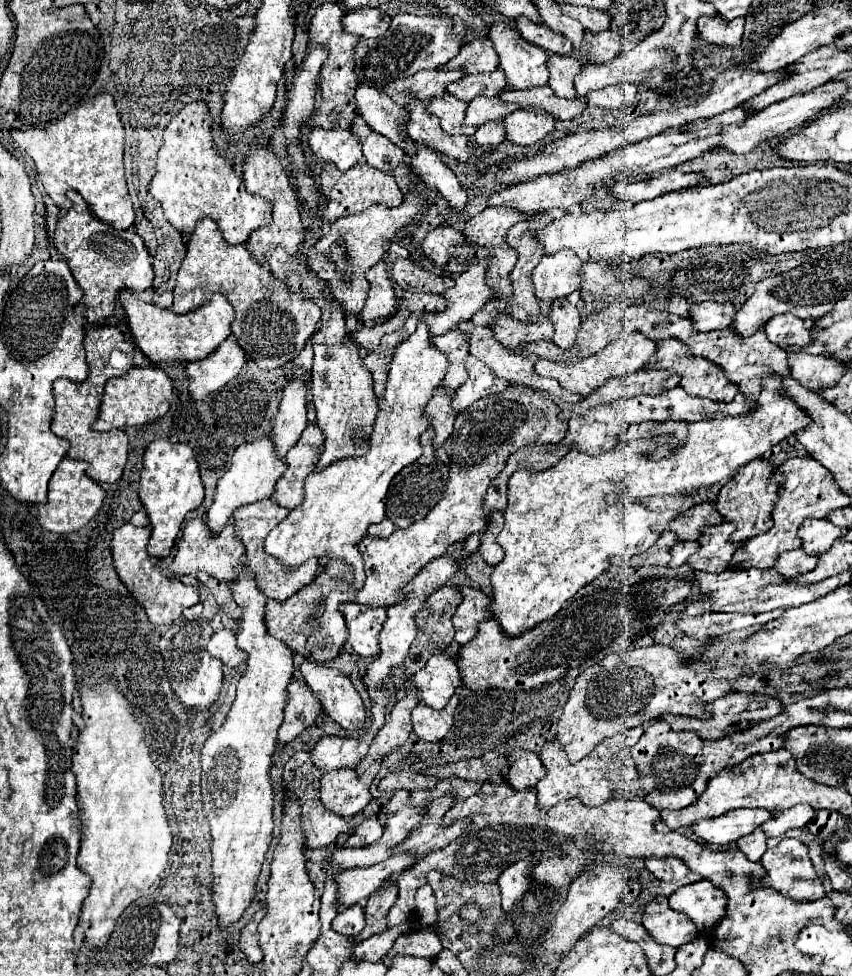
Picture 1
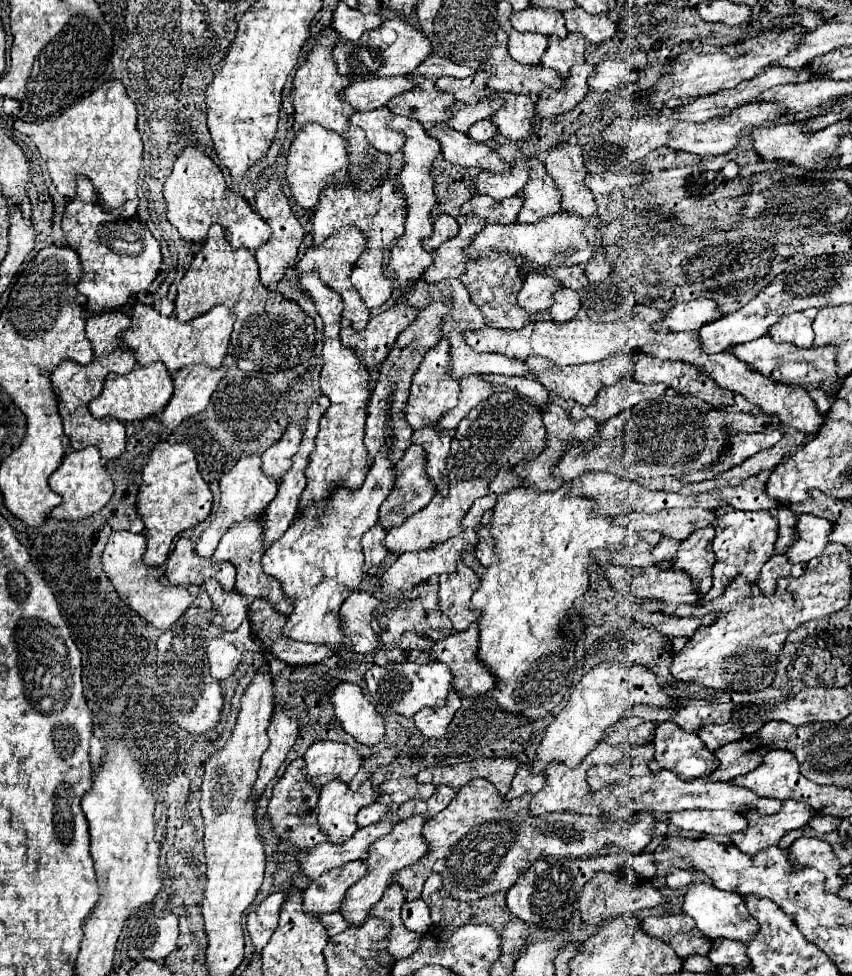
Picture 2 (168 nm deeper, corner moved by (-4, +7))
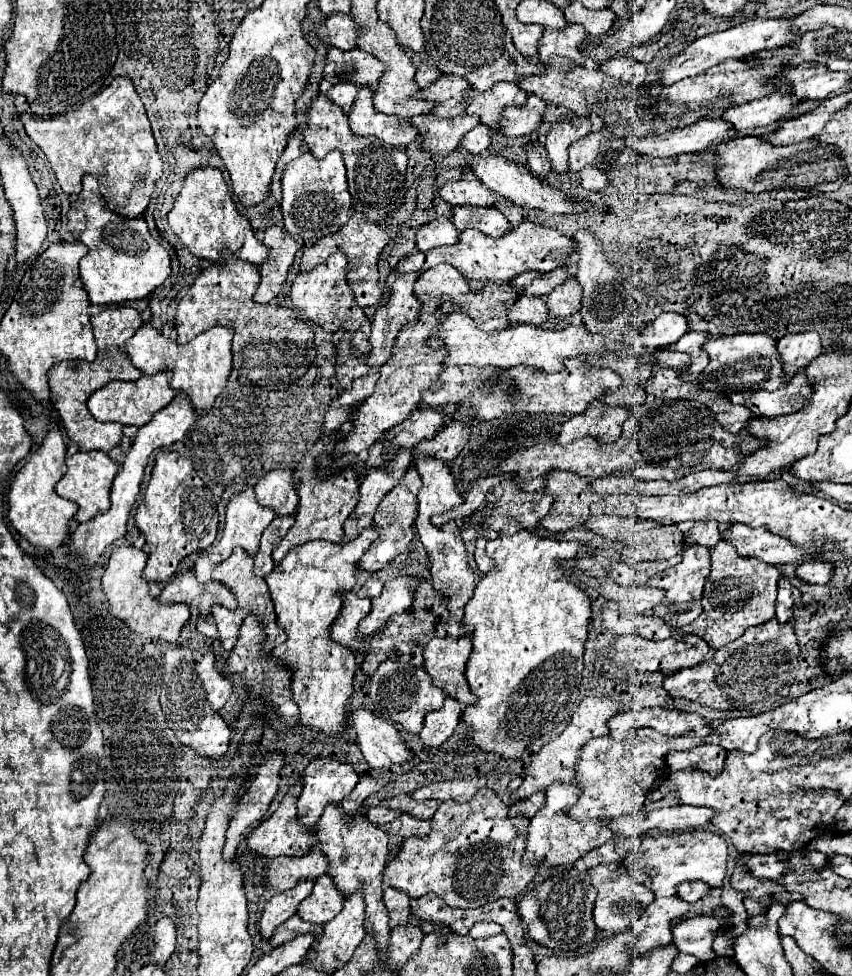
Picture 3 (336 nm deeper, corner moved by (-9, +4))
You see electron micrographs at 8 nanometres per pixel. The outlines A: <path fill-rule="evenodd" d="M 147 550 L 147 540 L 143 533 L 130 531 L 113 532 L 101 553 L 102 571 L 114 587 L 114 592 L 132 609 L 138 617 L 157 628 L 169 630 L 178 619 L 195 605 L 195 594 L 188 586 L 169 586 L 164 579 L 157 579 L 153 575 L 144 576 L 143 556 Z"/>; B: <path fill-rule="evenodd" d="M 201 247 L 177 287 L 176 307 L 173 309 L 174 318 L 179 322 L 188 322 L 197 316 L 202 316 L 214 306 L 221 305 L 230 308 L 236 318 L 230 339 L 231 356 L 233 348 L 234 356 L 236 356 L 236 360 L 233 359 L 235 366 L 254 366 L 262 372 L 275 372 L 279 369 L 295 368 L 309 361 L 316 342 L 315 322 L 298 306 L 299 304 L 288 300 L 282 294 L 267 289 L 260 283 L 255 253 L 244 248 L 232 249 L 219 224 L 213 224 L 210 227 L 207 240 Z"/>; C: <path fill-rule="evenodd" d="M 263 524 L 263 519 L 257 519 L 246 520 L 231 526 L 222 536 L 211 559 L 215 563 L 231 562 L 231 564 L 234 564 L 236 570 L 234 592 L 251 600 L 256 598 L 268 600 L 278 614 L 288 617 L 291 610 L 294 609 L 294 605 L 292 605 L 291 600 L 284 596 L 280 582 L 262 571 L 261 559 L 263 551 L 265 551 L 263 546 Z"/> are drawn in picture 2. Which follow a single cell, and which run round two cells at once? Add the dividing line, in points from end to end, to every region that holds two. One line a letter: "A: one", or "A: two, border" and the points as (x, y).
A: one
B: one
C: one

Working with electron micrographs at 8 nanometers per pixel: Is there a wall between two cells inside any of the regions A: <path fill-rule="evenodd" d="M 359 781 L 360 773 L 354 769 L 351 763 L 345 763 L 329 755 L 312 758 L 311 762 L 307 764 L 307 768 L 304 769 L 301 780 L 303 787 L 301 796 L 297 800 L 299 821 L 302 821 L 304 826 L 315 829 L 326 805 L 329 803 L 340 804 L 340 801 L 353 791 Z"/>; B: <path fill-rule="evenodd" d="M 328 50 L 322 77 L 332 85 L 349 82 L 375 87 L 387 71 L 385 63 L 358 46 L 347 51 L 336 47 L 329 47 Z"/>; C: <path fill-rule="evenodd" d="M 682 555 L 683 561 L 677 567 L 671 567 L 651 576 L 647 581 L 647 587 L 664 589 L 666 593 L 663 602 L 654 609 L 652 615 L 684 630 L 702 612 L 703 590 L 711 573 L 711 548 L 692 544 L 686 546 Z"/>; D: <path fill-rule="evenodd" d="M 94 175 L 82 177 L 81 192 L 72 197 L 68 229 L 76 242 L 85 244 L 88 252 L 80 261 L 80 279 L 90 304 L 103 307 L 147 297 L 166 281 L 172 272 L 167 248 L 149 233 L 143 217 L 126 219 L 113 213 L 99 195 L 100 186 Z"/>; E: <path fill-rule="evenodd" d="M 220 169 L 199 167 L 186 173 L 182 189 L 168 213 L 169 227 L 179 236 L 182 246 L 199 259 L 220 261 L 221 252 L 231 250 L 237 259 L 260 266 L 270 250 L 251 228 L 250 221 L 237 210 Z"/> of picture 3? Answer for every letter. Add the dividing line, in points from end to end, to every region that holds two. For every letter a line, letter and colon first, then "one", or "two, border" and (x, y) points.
A: one
B: one
C: one
D: one
E: one

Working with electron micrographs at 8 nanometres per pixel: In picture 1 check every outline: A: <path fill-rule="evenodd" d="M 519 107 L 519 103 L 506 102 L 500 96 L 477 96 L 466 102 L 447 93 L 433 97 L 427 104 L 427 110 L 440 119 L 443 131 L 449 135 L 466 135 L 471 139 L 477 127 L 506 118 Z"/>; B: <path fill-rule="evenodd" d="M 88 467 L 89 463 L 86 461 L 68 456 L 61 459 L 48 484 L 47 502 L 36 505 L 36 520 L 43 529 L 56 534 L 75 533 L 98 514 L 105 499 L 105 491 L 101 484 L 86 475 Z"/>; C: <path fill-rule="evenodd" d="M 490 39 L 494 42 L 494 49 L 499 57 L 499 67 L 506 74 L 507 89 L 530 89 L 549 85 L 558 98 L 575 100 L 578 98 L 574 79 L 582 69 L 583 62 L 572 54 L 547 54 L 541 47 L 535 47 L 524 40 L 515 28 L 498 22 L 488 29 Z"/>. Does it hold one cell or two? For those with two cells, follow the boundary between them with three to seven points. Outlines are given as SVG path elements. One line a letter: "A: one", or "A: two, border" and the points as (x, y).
A: two, border (468, 102), (463, 121), (467, 125), (474, 125), (476, 127)
B: one
C: two, border (549, 54), (546, 60), (548, 84)

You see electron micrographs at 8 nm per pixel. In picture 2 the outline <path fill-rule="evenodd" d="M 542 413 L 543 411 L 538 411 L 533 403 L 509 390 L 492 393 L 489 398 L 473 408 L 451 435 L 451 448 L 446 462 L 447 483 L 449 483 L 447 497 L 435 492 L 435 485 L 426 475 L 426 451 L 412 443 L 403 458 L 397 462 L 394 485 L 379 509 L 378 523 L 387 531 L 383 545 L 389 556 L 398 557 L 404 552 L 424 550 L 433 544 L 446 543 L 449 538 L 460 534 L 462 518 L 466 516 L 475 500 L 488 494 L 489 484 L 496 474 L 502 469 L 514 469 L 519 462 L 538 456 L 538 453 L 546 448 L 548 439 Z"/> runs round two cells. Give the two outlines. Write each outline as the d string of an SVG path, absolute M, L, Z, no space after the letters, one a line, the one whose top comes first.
M509 390L492 393L473 408L451 435L446 462L447 497L436 493L427 506L412 514L404 524L387 531L383 545L389 556L424 550L433 544L446 543L449 538L460 534L462 518L475 500L488 494L489 484L496 474L502 469L514 469L519 462L538 456L546 448L548 439L542 413L533 403Z
M411 444L404 453L403 458L397 462L395 466L394 485L390 490L390 495L386 501L380 506L378 523L386 531L390 528L398 527L404 524L405 520L419 512L428 502L432 500L435 492L435 485L428 479L426 475L426 451L417 444Z

